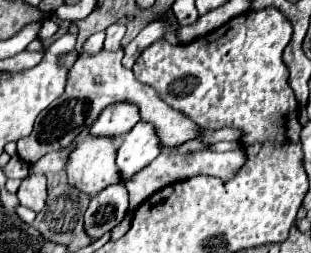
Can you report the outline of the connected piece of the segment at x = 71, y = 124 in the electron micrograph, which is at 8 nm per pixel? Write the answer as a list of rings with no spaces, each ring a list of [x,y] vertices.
[[[125,48],[121,50],[101,50],[99,54],[81,54],[71,72],[69,72],[69,80],[65,86],[65,92],[49,106],[45,108],[37,120],[35,120],[35,128],[33,132],[17,142],[17,154],[21,160],[25,160],[27,164],[37,162],[41,156],[45,156],[47,152],[55,152],[65,148],[67,144],[73,142],[73,138],[87,128],[89,124],[95,122],[95,118],[101,114],[101,110],[113,102],[121,102],[121,100],[131,100],[137,102],[139,110],[141,110],[141,118],[143,122],[155,122],[157,126],[157,134],[163,140],[165,148],[175,148],[185,144],[187,140],[195,140],[201,136],[201,128],[191,122],[189,116],[185,116],[183,112],[171,108],[169,104],[165,104],[157,92],[151,86],[141,84],[131,70],[121,68],[121,58],[125,54]]]

